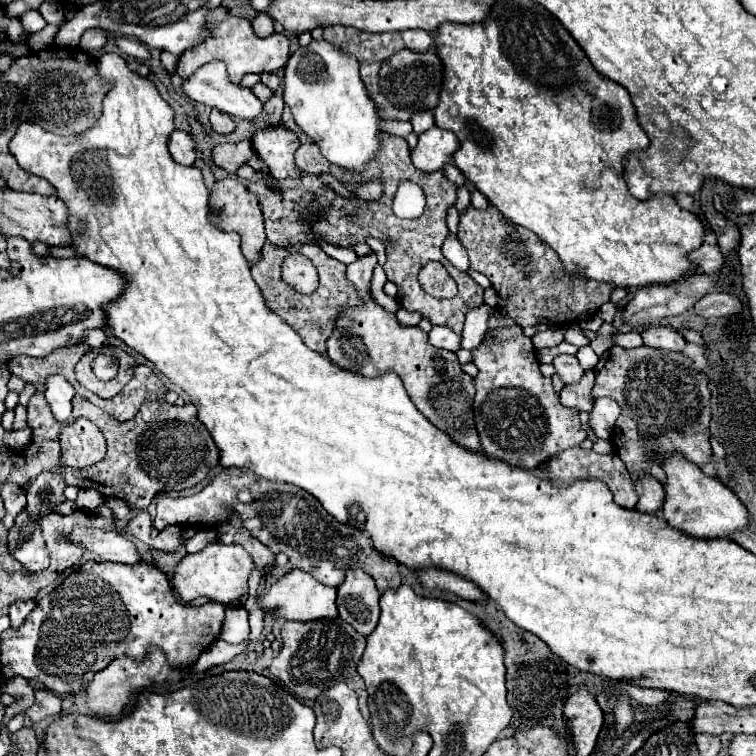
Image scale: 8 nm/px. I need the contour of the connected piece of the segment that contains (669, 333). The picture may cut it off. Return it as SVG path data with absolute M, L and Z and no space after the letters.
M650 326L650 328L642 330L640 334L644 338L644 344L652 346L652 348L682 352L686 346L686 340L682 338L682 334L678 330L674 330L672 326Z

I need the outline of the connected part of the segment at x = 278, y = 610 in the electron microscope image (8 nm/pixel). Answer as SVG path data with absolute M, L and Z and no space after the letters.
M292 570L284 578L272 584L270 592L258 600L260 608L264 612L274 612L280 618L286 620L300 620L300 622L310 622L310 620L326 620L326 618L336 618L338 608L336 608L336 588L324 586L316 580L312 580L310 574L302 570Z

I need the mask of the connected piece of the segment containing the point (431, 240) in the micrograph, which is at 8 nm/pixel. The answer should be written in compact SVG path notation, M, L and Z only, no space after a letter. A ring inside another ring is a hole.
M384 132L384 136L380 136L380 152L376 154L376 160L372 160L372 164L364 172L352 172L352 170L330 164L328 160L324 160L324 156L320 154L320 148L314 142L304 144L296 150L296 164L304 172L304 176L300 180L256 178L250 182L248 180L244 182L244 186L260 198L260 210L264 214L268 242L274 246L282 246L282 248L304 244L304 242L316 242L316 236L324 236L324 240L328 240L336 246L346 246L346 248L352 248L354 244L364 242L368 236L378 238L382 242L392 242L392 246L386 248L386 256L388 256L386 276L390 282L394 282L398 286L398 296L396 296L398 304L408 312L418 312L422 318L428 318L432 324L442 324L442 326L452 328L456 334L462 334L466 312L484 302L482 300L484 288L478 286L466 272L452 268L452 264L440 252L440 246L448 236L446 210L456 202L456 184L446 180L442 170L428 174L428 172L414 168L406 140L386 134L386 132ZM322 172L328 172L334 178L340 178L342 182L356 182L356 180L366 182L372 176L380 176L384 180L384 196L376 202L364 202L364 200L356 200L356 198L346 200L346 198L338 196L334 190L330 190L326 184L320 182L318 176ZM400 180L412 180L424 190L426 210L416 220L402 220L402 218L394 216L394 212L392 212L392 198L394 198L394 192L396 192ZM266 184L274 184L276 188L280 188L280 192L268 190ZM432 260L442 262L444 268L450 272L450 276L456 280L458 294L452 300L438 300L434 296L428 296L422 290L418 274L420 268L424 268L424 264L428 264Z

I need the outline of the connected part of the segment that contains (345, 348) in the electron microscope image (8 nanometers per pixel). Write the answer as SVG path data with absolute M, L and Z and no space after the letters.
M376 252L366 256L358 256L356 262L348 264L348 280L356 284L362 296L362 304L344 310L336 322L336 332L328 338L328 358L344 370L358 372L360 376L382 376L384 372L394 372L404 382L408 396L416 404L416 408L452 442L470 450L482 452L478 432L474 428L472 400L474 400L474 384L472 378L462 372L460 362L454 352L438 350L428 344L428 334L424 334L418 326L400 326L396 316L382 310L370 296L370 278L372 270L378 263Z

